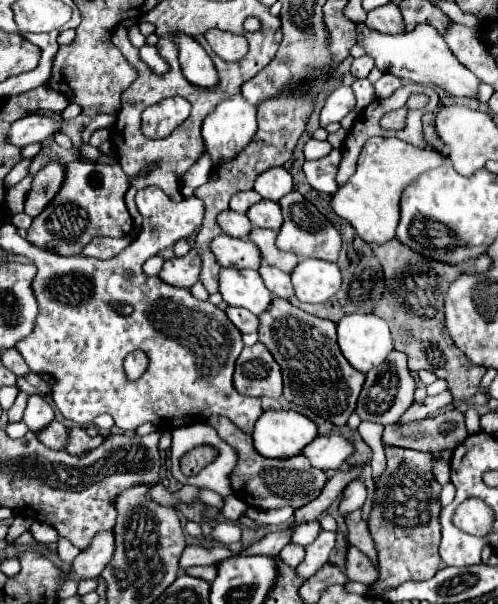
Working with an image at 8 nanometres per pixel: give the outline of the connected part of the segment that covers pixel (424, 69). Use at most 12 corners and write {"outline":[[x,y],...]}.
{"outline":[[356,24],[376,68],[476,96],[480,80],[432,26],[382,34]]}

